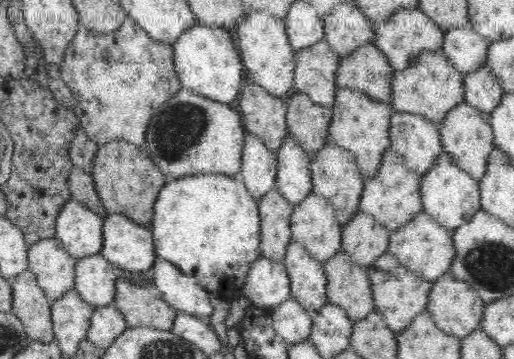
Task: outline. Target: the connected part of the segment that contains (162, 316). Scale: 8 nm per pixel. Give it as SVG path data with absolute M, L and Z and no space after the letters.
M118 278L116 287L113 305L123 313L128 328L149 326L168 331L174 325L178 311L163 300L153 284Z

